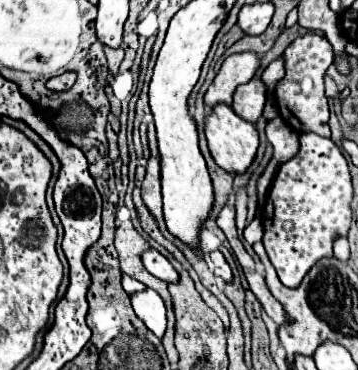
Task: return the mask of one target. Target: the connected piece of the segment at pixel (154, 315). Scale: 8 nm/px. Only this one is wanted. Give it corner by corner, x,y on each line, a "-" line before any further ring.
145,289
131,295
131,305
133,305
135,315
147,325
147,329
153,331
159,339
163,339
165,325
167,325
163,299
155,291

